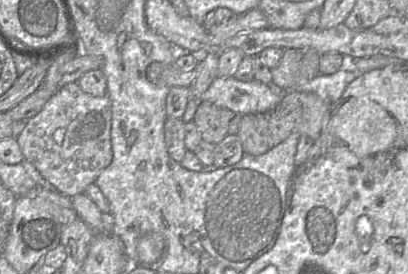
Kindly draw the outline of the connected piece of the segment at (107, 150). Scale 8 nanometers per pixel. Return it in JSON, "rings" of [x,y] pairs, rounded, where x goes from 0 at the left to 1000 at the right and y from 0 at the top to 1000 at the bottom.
{"rings":[[[169,303],[145,321],[105,398],[66,442],[61,467],[39,504],[51,555],[145,704],[176,719],[206,704],[213,679],[230,668],[243,635],[275,591],[272,533],[275,383],[270,358],[228,354],[201,332],[189,303]]]}

